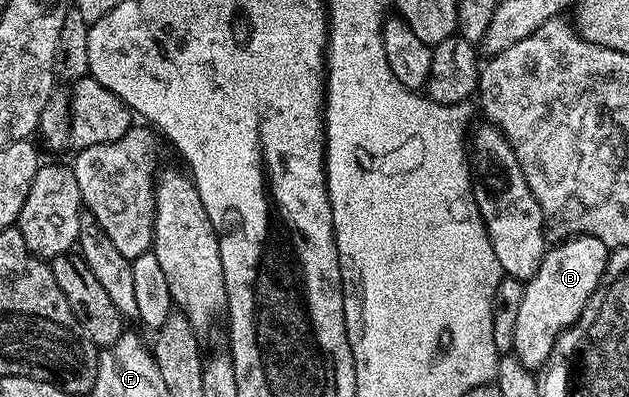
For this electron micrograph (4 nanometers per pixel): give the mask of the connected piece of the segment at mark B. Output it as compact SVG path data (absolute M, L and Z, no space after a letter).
M571 237L547 248L536 275L533 279L525 282L526 297L520 303L520 312L516 323L516 339L512 353L513 356L520 359L520 363L524 367L538 371L546 364L556 339L569 325L576 324L580 319L588 299L596 291L596 287L604 275L604 267L608 263L610 254L611 250L595 237Z

